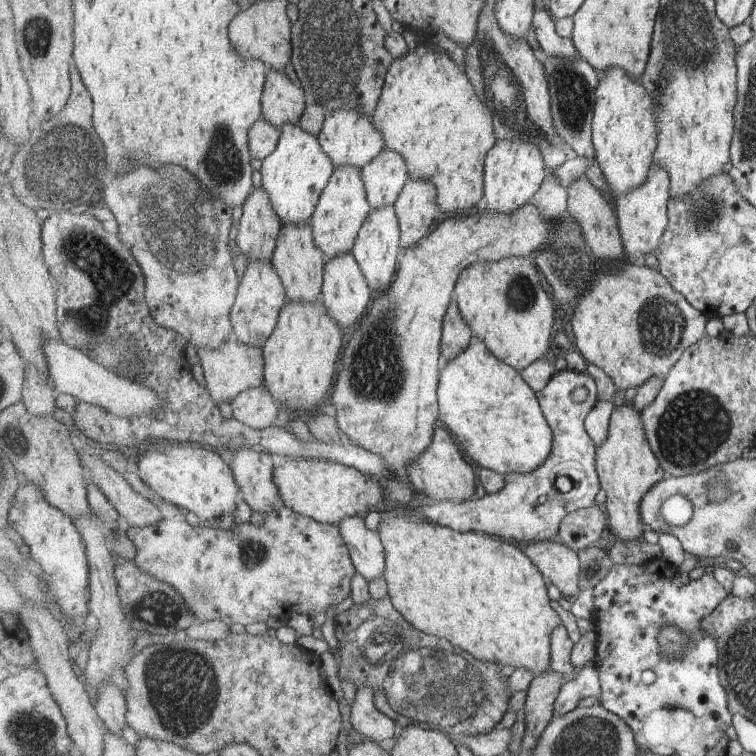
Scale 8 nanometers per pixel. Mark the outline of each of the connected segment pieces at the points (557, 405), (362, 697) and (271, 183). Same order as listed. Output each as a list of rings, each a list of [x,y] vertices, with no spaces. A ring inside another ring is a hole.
[[[565,369],[553,375],[550,383],[538,392],[538,397],[553,433],[552,453],[543,466],[528,473],[510,472],[505,476],[505,486],[498,493],[484,492],[481,498],[459,502],[444,500],[417,507],[413,512],[429,522],[461,533],[479,531],[505,541],[532,543],[558,539],[562,522],[567,516],[595,507],[602,484],[596,469],[597,444],[588,435],[585,422],[599,401],[597,381],[587,371],[582,373]],[[577,386],[583,386],[589,392],[581,403],[573,400],[573,390]],[[559,476],[567,476],[573,483],[573,488],[565,494],[557,489]]]
[[[361,685],[352,702],[351,725],[367,739],[377,742],[395,740],[397,724],[375,706],[373,685]]]
[[[300,123],[282,126],[278,147],[262,161],[261,167],[261,184],[270,194],[282,224],[309,222],[335,169],[334,160],[322,147],[320,137],[304,129]]]

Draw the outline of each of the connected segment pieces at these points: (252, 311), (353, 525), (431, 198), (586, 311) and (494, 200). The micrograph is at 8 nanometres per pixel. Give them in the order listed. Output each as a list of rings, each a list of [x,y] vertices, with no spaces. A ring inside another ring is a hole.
[[[257,259],[248,263],[240,279],[238,294],[232,308],[230,322],[234,328],[234,338],[248,345],[264,347],[278,326],[281,311],[287,300],[286,288],[271,260]]]
[[[361,514],[349,515],[339,524],[343,538],[350,548],[356,569],[371,582],[383,577],[386,550],[378,530],[369,530]]]
[[[409,180],[394,204],[402,230],[403,248],[417,244],[431,232],[441,212],[438,188],[428,180]]]
[[[632,260],[622,263],[623,266],[615,266],[611,270],[599,270],[591,290],[580,298],[574,309],[570,324],[578,351],[585,358],[586,364],[603,368],[619,390],[627,390],[633,386],[640,388],[653,377],[663,377],[665,380],[669,370],[679,362],[684,352],[706,335],[705,324],[708,318],[686,296],[679,294],[657,269]]]
[[[517,139],[498,140],[486,156],[485,198],[482,207],[491,211],[510,213],[530,202],[532,196],[542,187],[548,174],[541,146],[531,141]]]

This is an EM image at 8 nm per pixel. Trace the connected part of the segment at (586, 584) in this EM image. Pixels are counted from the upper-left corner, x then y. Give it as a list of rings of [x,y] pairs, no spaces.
[[[589,547],[580,551],[581,572],[580,590],[581,592],[594,589],[604,578],[607,578],[610,570],[615,566],[609,551],[601,548]]]

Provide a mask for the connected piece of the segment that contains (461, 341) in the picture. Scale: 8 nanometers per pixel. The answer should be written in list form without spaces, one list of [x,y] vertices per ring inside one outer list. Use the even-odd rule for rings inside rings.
[[[453,299],[450,311],[447,312],[447,318],[443,327],[443,356],[442,363],[445,366],[450,363],[460,352],[463,352],[472,341],[474,332],[472,326],[463,316],[458,302]]]

